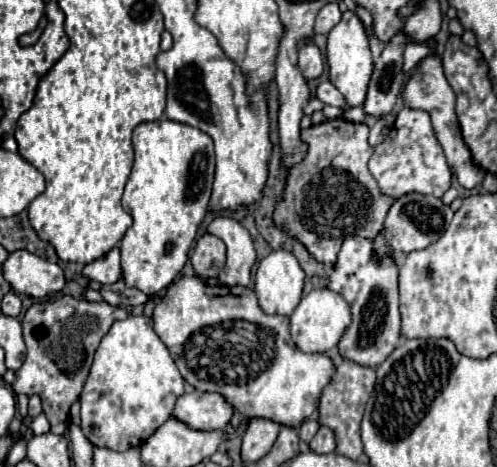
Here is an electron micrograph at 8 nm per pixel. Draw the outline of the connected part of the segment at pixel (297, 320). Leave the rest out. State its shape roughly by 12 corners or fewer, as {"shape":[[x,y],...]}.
{"shape":[[329,289],[303,295],[289,317],[295,347],[325,353],[349,327]]}

